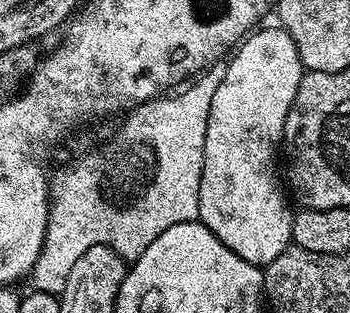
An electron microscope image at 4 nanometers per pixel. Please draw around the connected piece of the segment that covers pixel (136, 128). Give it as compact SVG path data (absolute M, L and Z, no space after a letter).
M216 63L182 91L142 101L122 118L123 126L115 141L77 158L56 173L54 170L45 243L29 274L34 291L62 294L73 263L89 247L104 245L124 261L134 263L145 247L169 227L199 220L205 127L213 95L221 87L226 70L226 64Z

